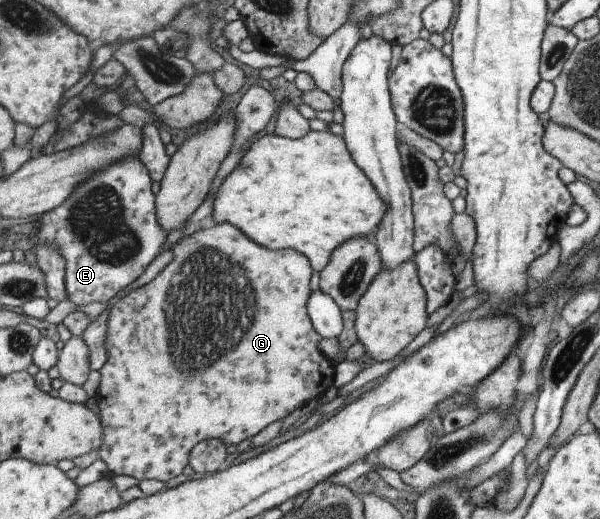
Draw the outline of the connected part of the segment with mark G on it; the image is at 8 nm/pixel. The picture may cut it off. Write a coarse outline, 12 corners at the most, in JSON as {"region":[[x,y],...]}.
{"region":[[228,223],[110,307],[109,476],[322,401],[312,268]]}

